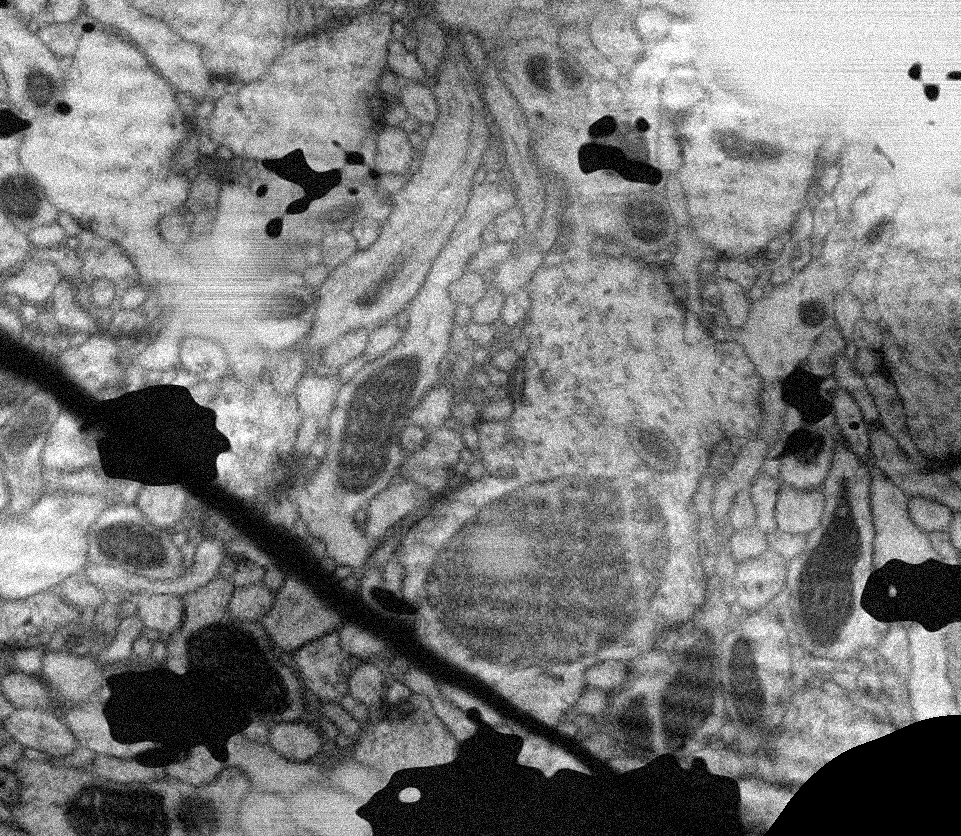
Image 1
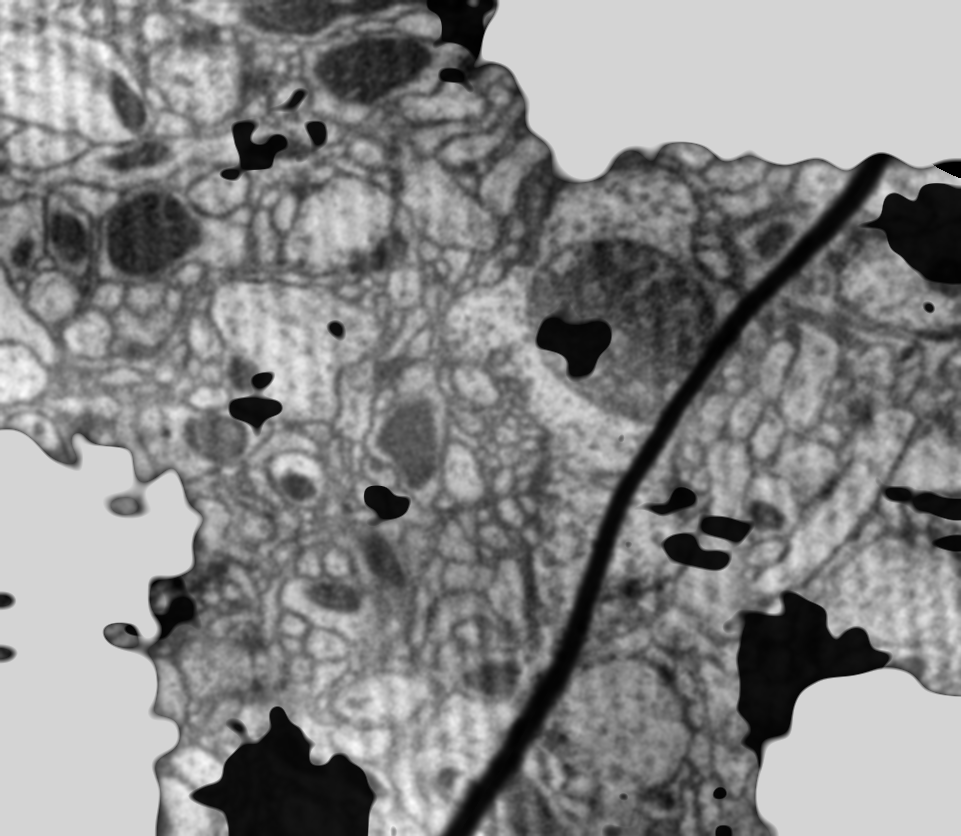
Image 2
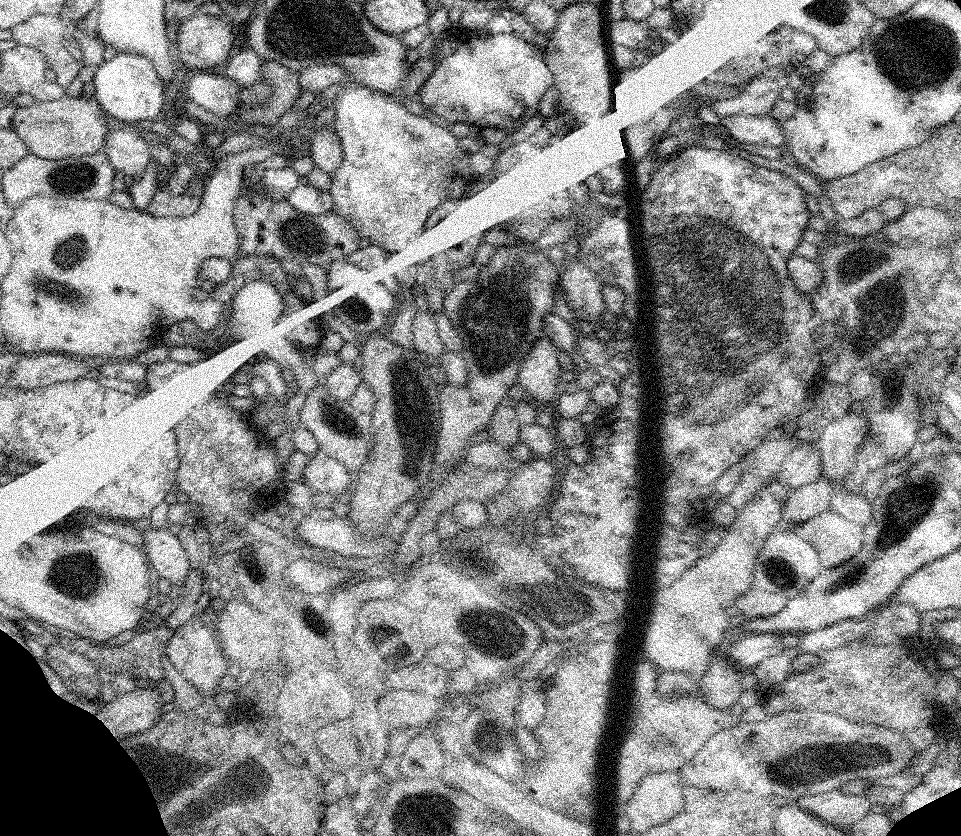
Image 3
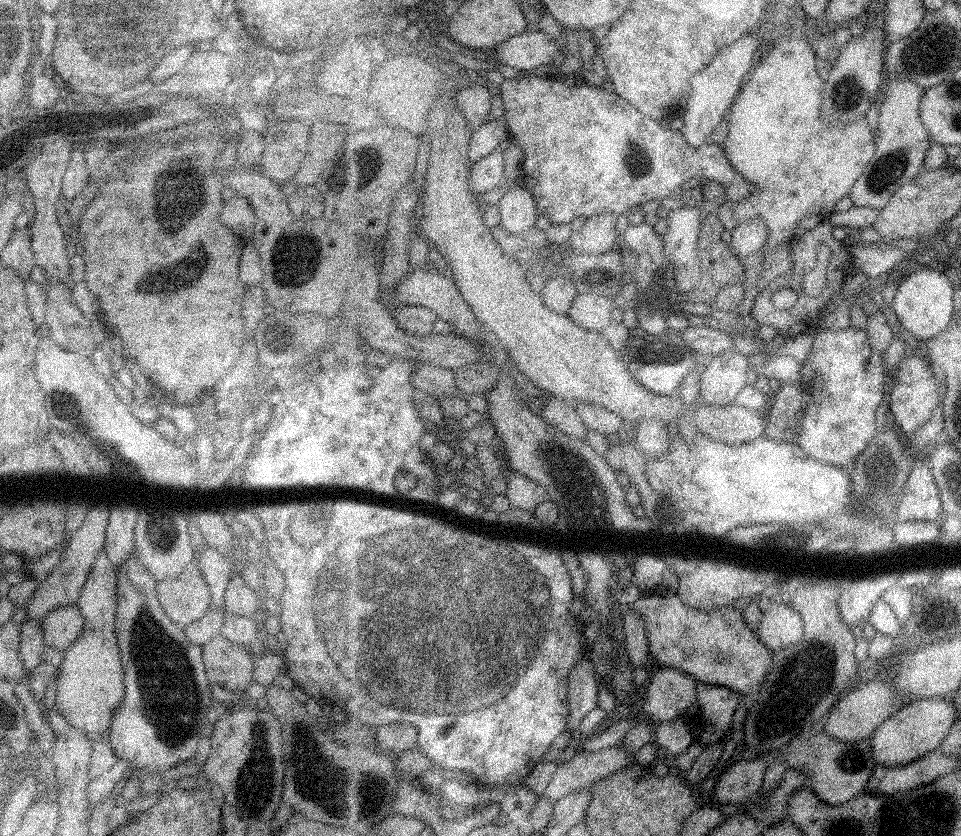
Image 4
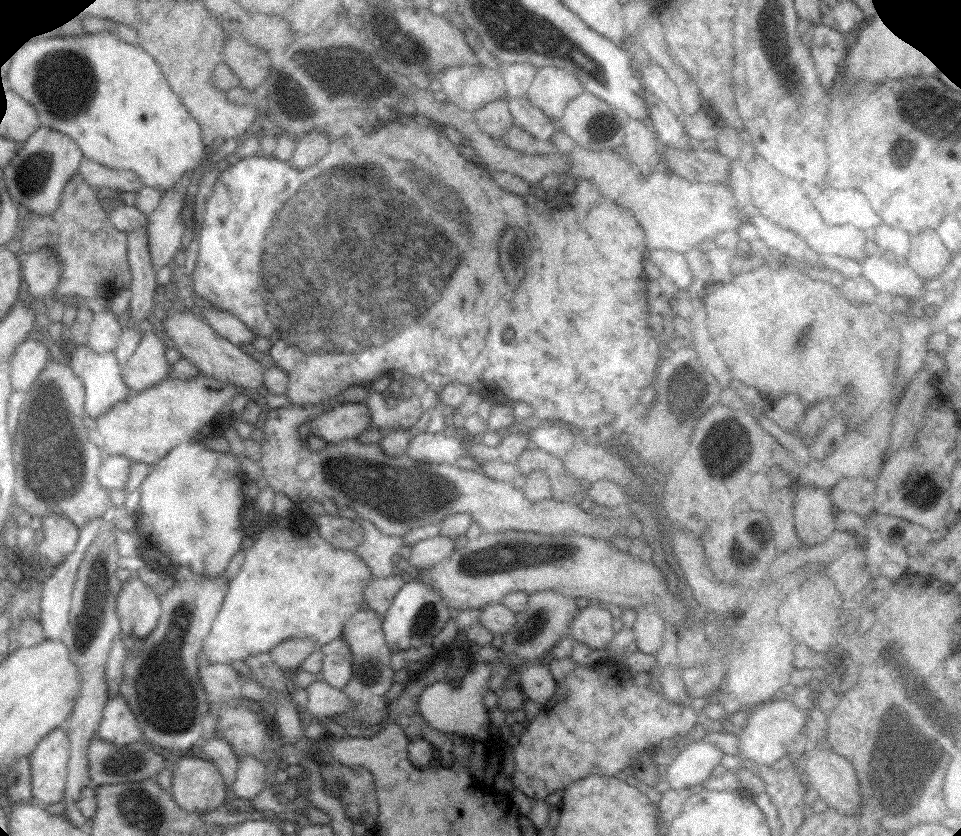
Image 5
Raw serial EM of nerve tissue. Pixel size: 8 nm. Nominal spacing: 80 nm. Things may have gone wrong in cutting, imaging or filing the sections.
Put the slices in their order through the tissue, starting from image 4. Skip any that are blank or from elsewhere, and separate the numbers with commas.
4, 1, 5, 3, 2

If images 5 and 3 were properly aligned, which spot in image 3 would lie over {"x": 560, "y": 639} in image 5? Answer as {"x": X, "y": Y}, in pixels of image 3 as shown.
{"x": 316, "y": 439}

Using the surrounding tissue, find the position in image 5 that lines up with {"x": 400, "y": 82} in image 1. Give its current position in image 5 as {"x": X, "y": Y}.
{"x": 656, "y": 664}

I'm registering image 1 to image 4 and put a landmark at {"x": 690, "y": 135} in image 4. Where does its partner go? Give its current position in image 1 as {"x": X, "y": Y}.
{"x": 210, "y": 105}

